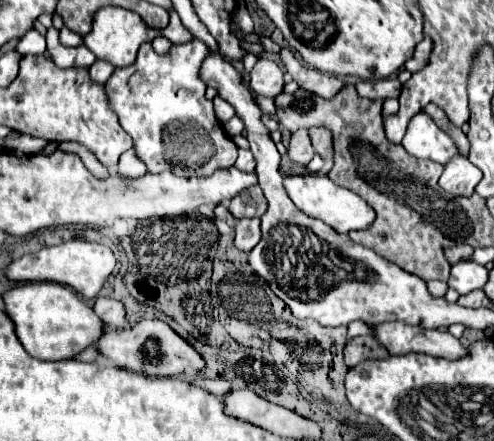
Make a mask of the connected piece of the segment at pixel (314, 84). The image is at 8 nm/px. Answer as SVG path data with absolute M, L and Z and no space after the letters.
M286 48L280 52L280 58L282 58L288 74L298 82L298 86L302 90L308 90L308 92L312 92L316 96L322 96L322 98L334 98L344 88L344 82L340 78L336 78L332 74L322 74L314 68L304 66Z

